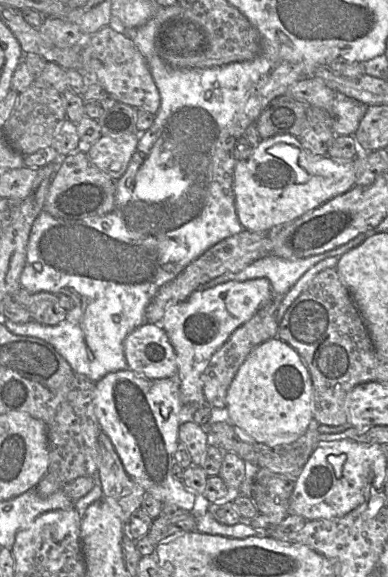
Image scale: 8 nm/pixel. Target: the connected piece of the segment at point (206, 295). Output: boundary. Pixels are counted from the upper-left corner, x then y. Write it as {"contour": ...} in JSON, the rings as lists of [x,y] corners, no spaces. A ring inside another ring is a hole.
{"contour":[[[266,278],[246,281],[228,281],[212,288],[196,290],[185,301],[168,308],[159,325],[167,334],[177,358],[182,404],[207,403],[203,394],[202,373],[212,355],[228,340],[231,334],[248,321],[267,301],[272,293]]]}

